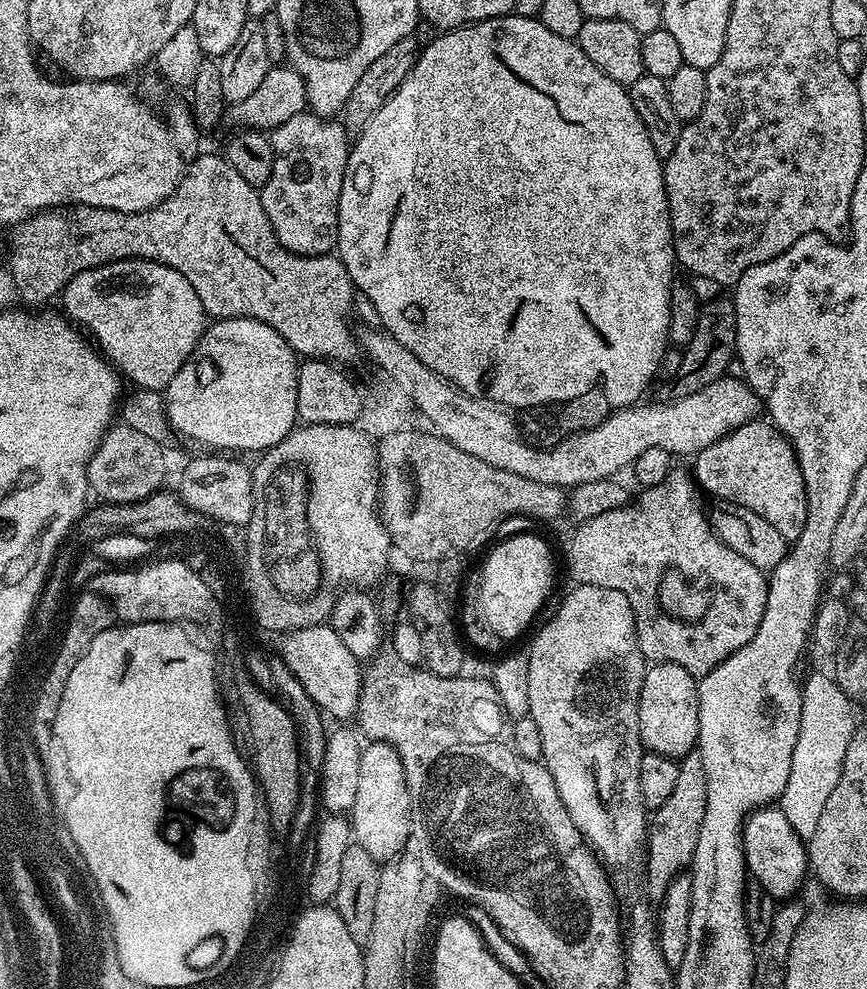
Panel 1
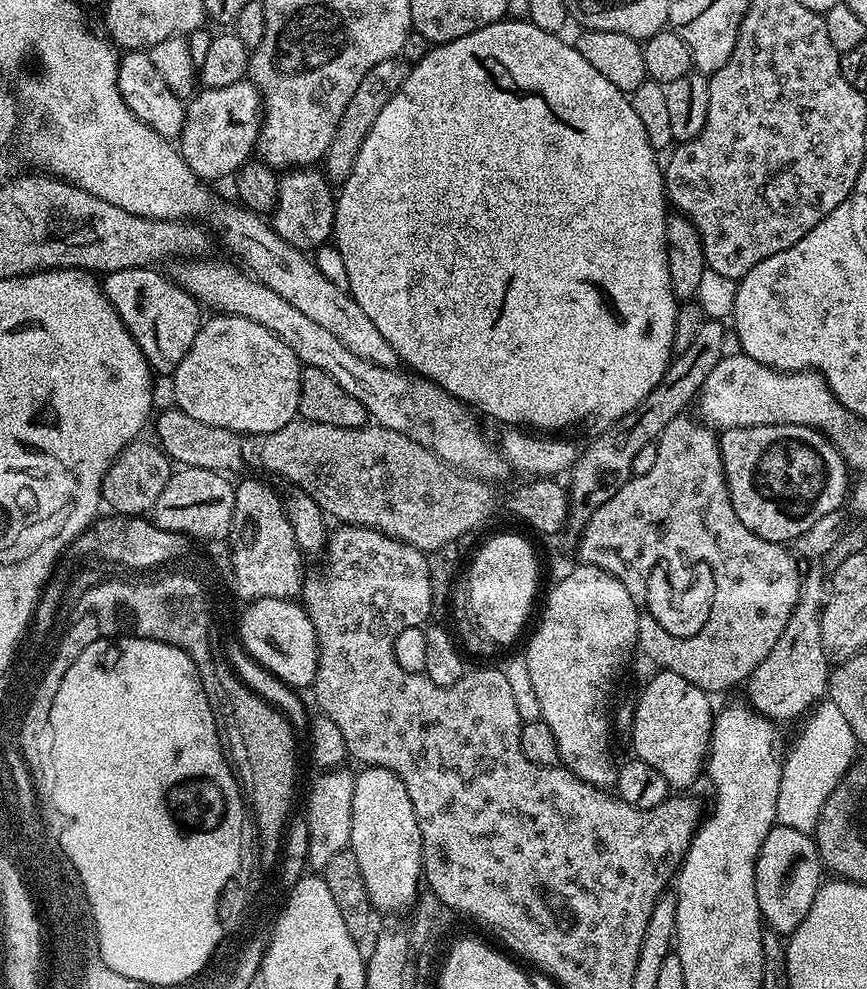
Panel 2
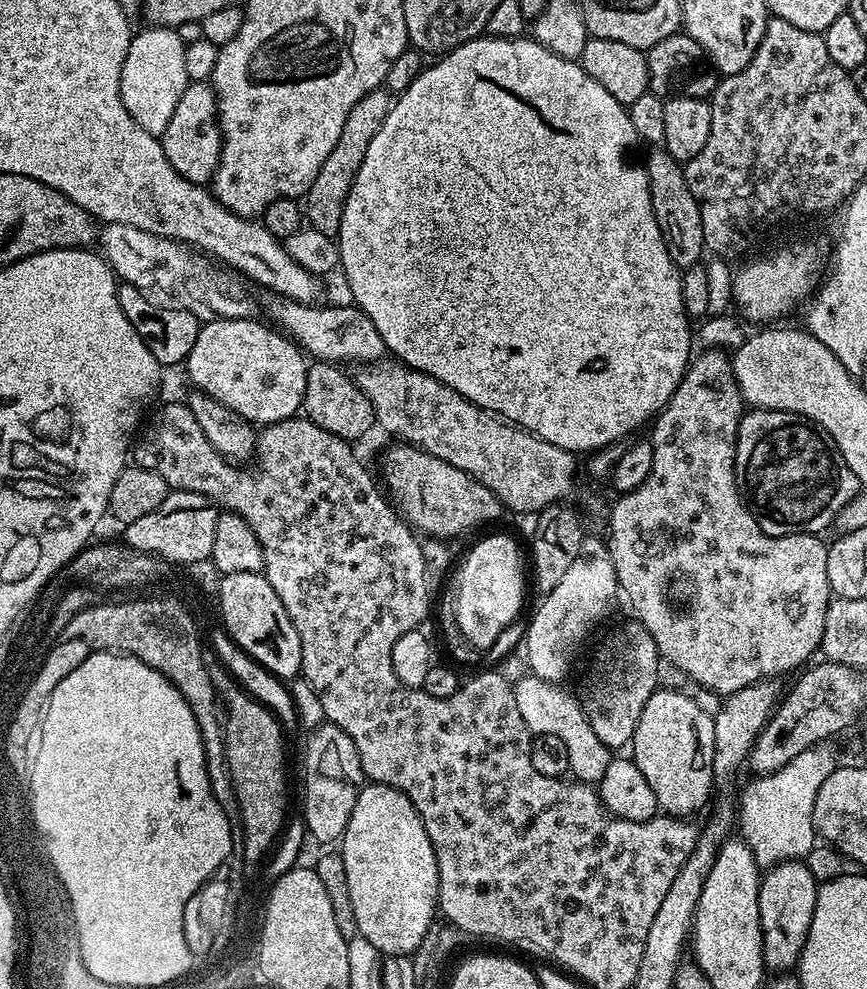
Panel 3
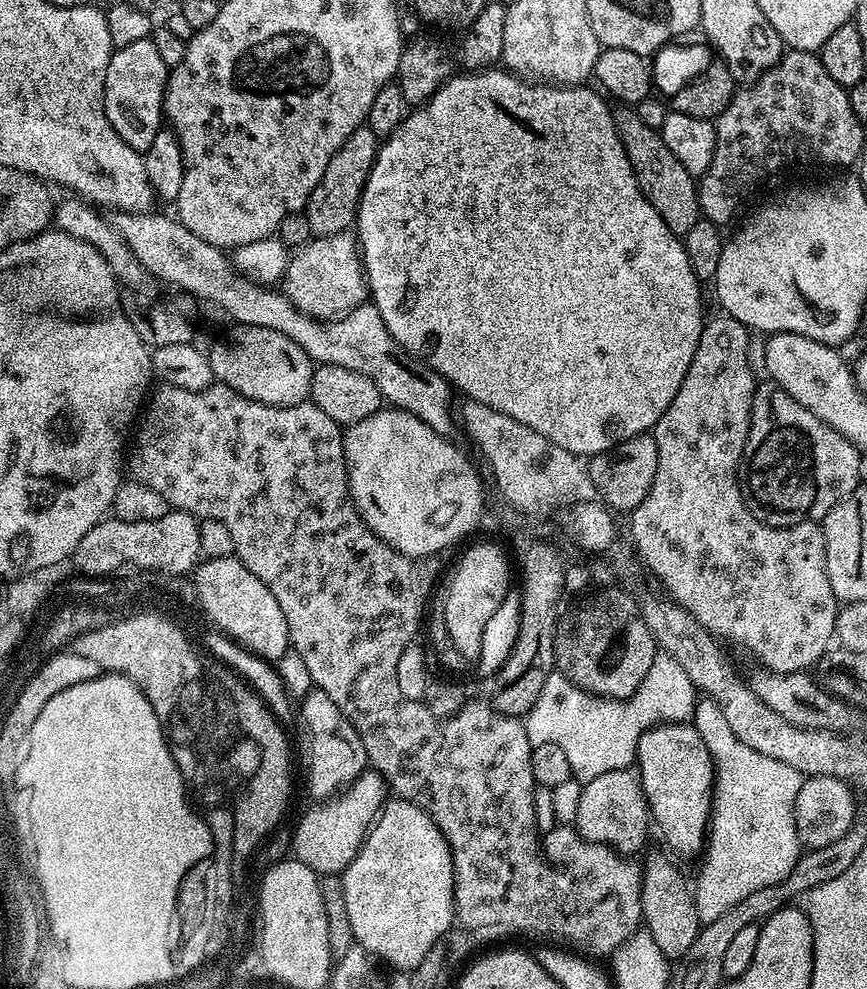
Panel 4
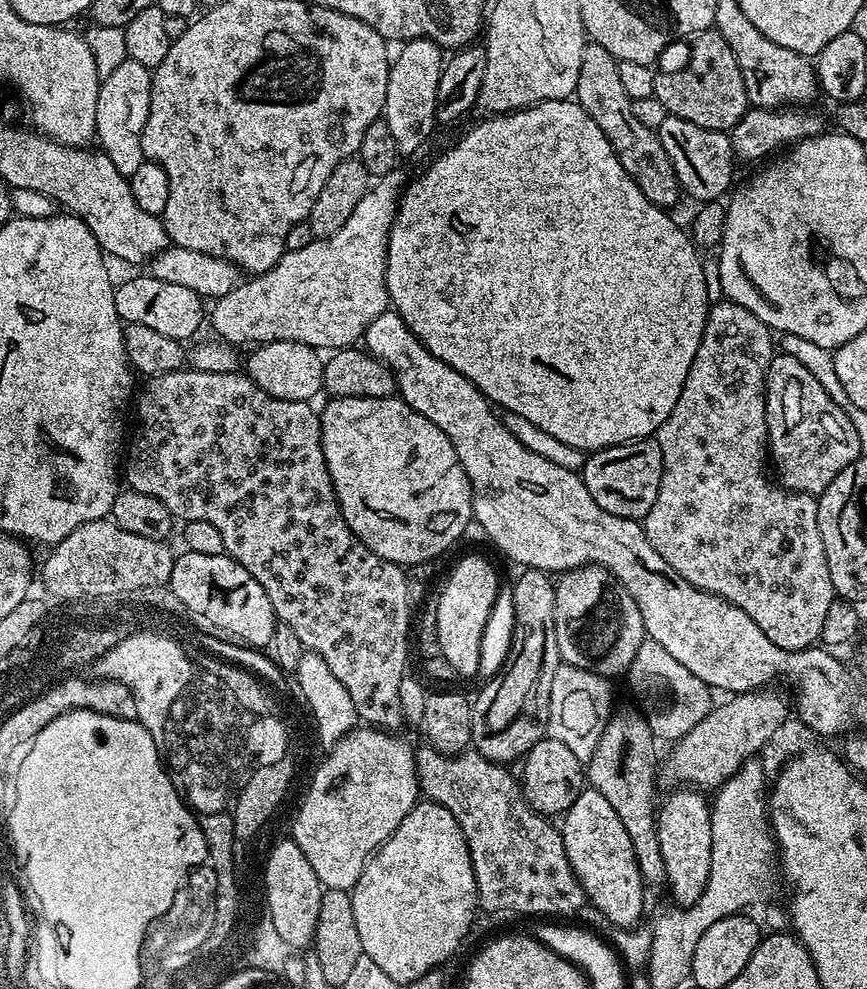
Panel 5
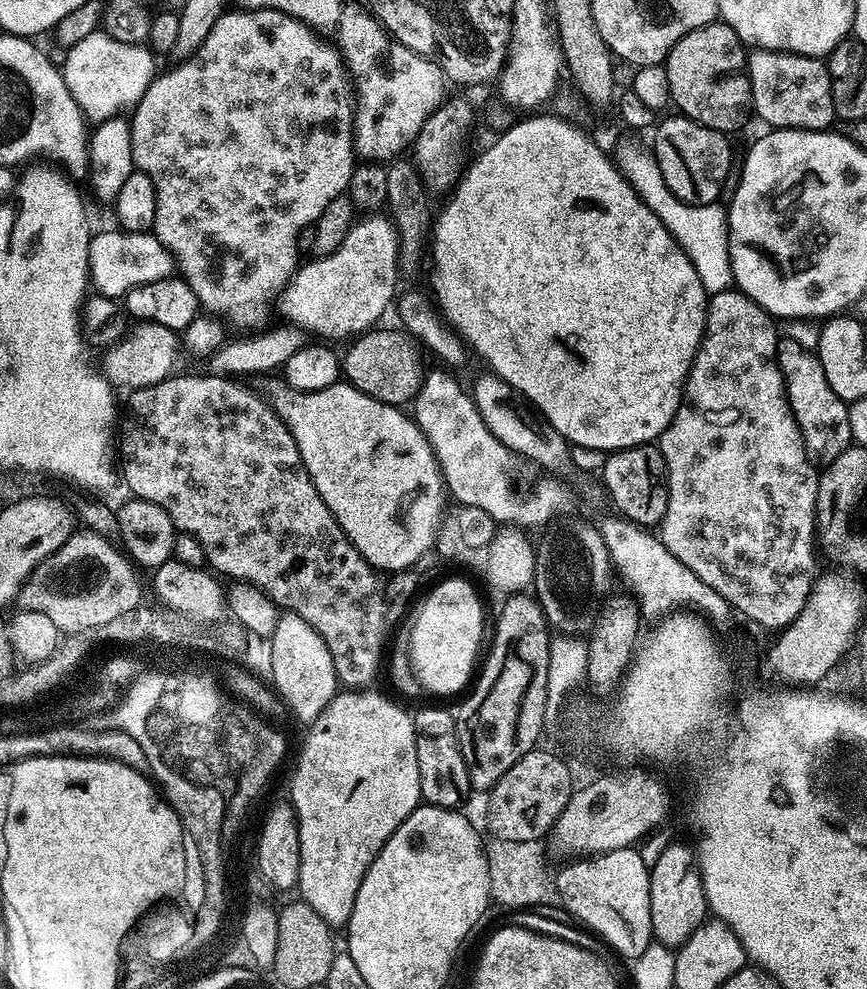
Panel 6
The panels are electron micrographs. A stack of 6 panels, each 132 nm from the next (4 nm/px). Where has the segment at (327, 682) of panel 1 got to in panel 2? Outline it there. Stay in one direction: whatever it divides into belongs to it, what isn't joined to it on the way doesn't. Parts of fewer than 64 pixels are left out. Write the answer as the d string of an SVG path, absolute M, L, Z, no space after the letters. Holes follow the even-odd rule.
M262 598L253 600L243 610L238 616L238 637L243 651L291 688L311 689L316 683L320 645L316 643L314 622L310 622L303 603L292 598Z

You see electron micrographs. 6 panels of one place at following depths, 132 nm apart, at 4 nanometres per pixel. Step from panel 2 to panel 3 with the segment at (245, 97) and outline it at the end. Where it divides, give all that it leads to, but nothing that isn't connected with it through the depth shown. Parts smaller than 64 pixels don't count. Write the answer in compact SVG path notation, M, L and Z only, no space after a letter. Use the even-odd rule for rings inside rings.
M189 83L182 98L178 98L178 106L174 106L174 115L170 118L164 135L160 137L160 145L166 152L167 161L182 178L195 184L207 185L220 161L221 143L215 92L207 83Z

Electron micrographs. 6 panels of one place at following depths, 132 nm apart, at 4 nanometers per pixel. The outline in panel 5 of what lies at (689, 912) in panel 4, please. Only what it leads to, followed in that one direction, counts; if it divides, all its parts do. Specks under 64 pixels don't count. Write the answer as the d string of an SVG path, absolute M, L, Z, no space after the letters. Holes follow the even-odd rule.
M617 707L615 711L611 713L611 716L609 717L606 725L604 726L604 729L602 730L602 734L598 738L598 746L595 747L594 754L591 755L591 758L586 762L585 765L585 779L587 782L587 785L589 787L592 787L604 798L606 798L606 802L609 802L610 806L613 807L615 811L617 811L618 818L621 819L622 824L626 827L626 832L630 836L630 842L631 845L634 848L634 854L635 854L635 860L638 862L639 866L639 872L643 876L643 880L645 882L645 885L647 887L652 888L652 886L659 886L661 887L664 884L664 878L665 878L665 863L662 860L662 852L659 849L659 843L658 843L658 836L657 836L657 830L655 827L655 817L656 817L656 804L652 802L652 798L654 796L654 770L658 768L658 760L656 764L656 745L657 741L654 739L652 730L650 725L648 724L648 719L645 716L645 713L641 711L639 707L636 708L620 708Z

